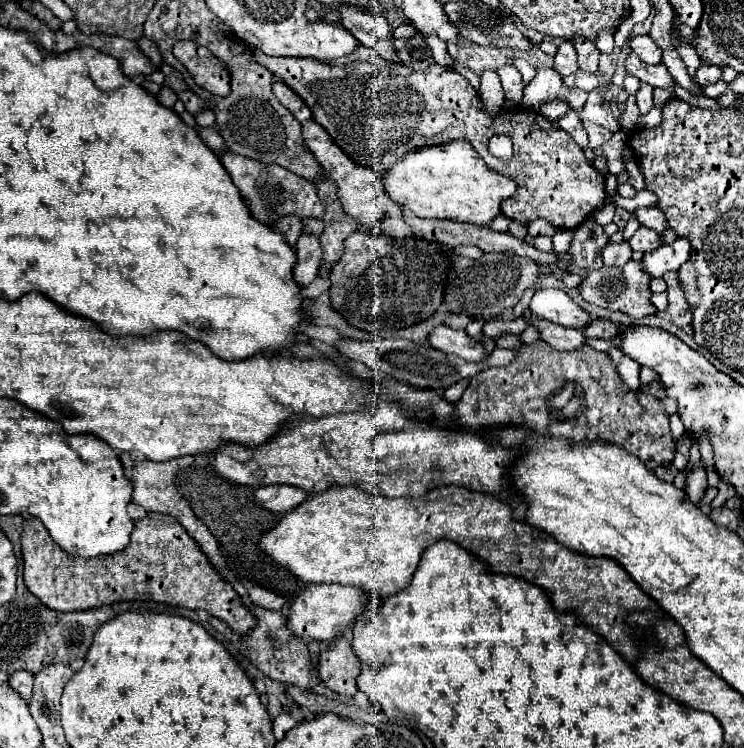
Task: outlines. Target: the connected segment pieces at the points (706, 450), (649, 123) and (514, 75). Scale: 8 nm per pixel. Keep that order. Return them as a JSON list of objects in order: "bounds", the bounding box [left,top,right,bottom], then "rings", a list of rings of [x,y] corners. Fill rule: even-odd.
[{"bounds":[699,436,713,468],"rings":[[[705,436],[699,440],[699,452],[701,452],[701,458],[703,458],[705,466],[713,468],[713,448],[711,448],[711,444]]]},{"bounds":[637,108,662,128],"rings":[[[653,108],[649,114],[641,116],[637,122],[637,128],[650,128],[660,124],[662,121],[661,108]]]},{"bounds":[497,64,525,104],"rings":[[[511,64],[503,66],[497,70],[499,78],[501,78],[501,84],[503,84],[503,90],[505,90],[505,98],[519,104],[521,102],[521,96],[523,96],[523,88],[525,88],[525,82],[519,74],[519,70]]]}]

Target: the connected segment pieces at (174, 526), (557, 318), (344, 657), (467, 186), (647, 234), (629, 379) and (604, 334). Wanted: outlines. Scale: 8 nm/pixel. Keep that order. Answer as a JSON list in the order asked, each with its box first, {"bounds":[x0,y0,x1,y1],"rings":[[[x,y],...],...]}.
[{"bounds":[21,514,255,634],"rings":[[[147,514],[135,522],[131,544],[109,556],[79,558],[63,554],[63,548],[49,536],[41,520],[25,522],[21,536],[25,560],[25,584],[47,608],[57,612],[77,612],[85,608],[101,608],[123,600],[153,600],[191,610],[207,610],[215,618],[227,622],[237,634],[255,628],[255,616],[243,606],[239,594],[229,588],[221,574],[209,564],[199,544],[185,528],[167,514]]]},{"bounds":[531,288,593,330],"rings":[[[537,288],[531,300],[531,312],[553,324],[565,328],[583,330],[593,318],[581,306],[577,306],[563,290],[557,288]]]},{"bounds":[317,638,361,696],"rings":[[[335,638],[331,642],[329,652],[321,652],[317,668],[321,682],[327,688],[343,696],[355,696],[361,664],[353,654],[351,644],[347,644],[343,638]]]},{"bounds":[383,140,517,226],"rings":[[[465,140],[411,150],[383,178],[385,192],[393,202],[419,218],[437,218],[489,226],[501,214],[501,202],[513,196],[517,184],[505,174],[493,172]]]},{"bounds":[629,226,663,252],"rings":[[[643,226],[629,240],[629,246],[631,246],[633,252],[649,252],[649,250],[659,248],[661,244],[663,244],[661,236],[655,230],[649,230],[649,228],[643,228]]]},{"bounds":[607,346,639,390],"rings":[[[611,346],[609,350],[607,350],[607,354],[609,354],[609,358],[615,362],[615,366],[617,366],[617,370],[619,370],[619,374],[621,374],[621,378],[623,378],[623,382],[631,388],[631,390],[639,390],[639,364],[635,362],[635,360],[631,360],[627,354],[623,354],[619,348],[615,348],[615,346]]]},{"bounds":[585,320,621,340],"rings":[[[595,320],[593,324],[589,324],[589,328],[585,328],[585,336],[605,338],[605,340],[615,340],[619,332],[621,332],[621,326],[617,326],[611,320]]]}]

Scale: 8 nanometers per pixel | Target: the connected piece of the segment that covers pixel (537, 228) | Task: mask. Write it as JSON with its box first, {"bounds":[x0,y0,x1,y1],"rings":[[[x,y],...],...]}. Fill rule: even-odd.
{"bounds":[527,220,557,238],"rings":[[[535,220],[535,222],[531,222],[527,228],[529,228],[529,234],[531,234],[533,238],[539,236],[553,237],[557,232],[557,228],[547,222],[547,220]],[[549,232],[551,232],[551,234],[549,234]]]}

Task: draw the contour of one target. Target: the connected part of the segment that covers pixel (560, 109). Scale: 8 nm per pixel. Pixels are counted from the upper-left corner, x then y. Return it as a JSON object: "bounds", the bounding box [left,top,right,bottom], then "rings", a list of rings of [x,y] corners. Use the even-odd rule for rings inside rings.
{"bounds":[541,100,569,124],"rings":[[[551,100],[551,102],[541,104],[541,114],[552,124],[557,124],[559,118],[568,110],[569,104],[565,100]]]}

